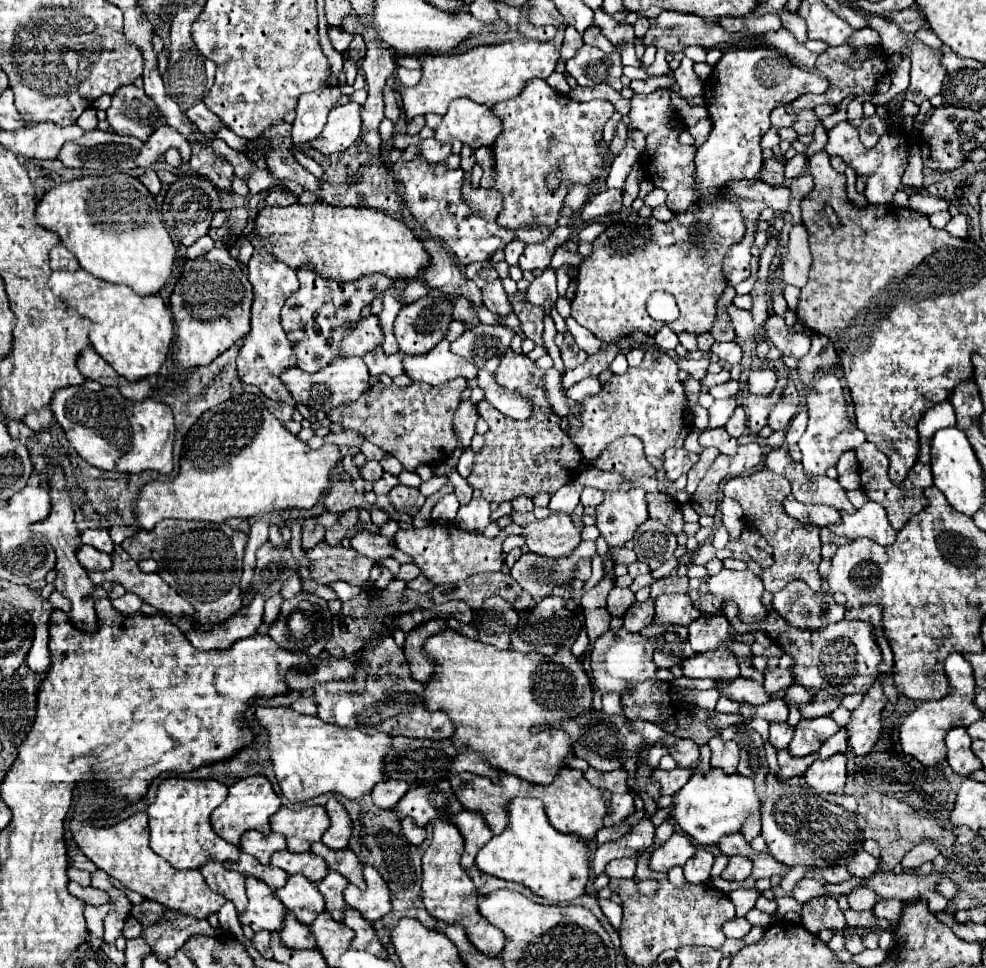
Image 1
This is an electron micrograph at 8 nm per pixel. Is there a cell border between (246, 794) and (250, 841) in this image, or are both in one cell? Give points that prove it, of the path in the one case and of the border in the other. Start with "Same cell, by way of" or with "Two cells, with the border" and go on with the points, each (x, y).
Two cells, with the border (238, 846), (241, 836), (245, 832), (247, 832), (247, 830), (258, 830), (259, 832), (262, 832), (266, 835), (270, 834), (272, 831)

